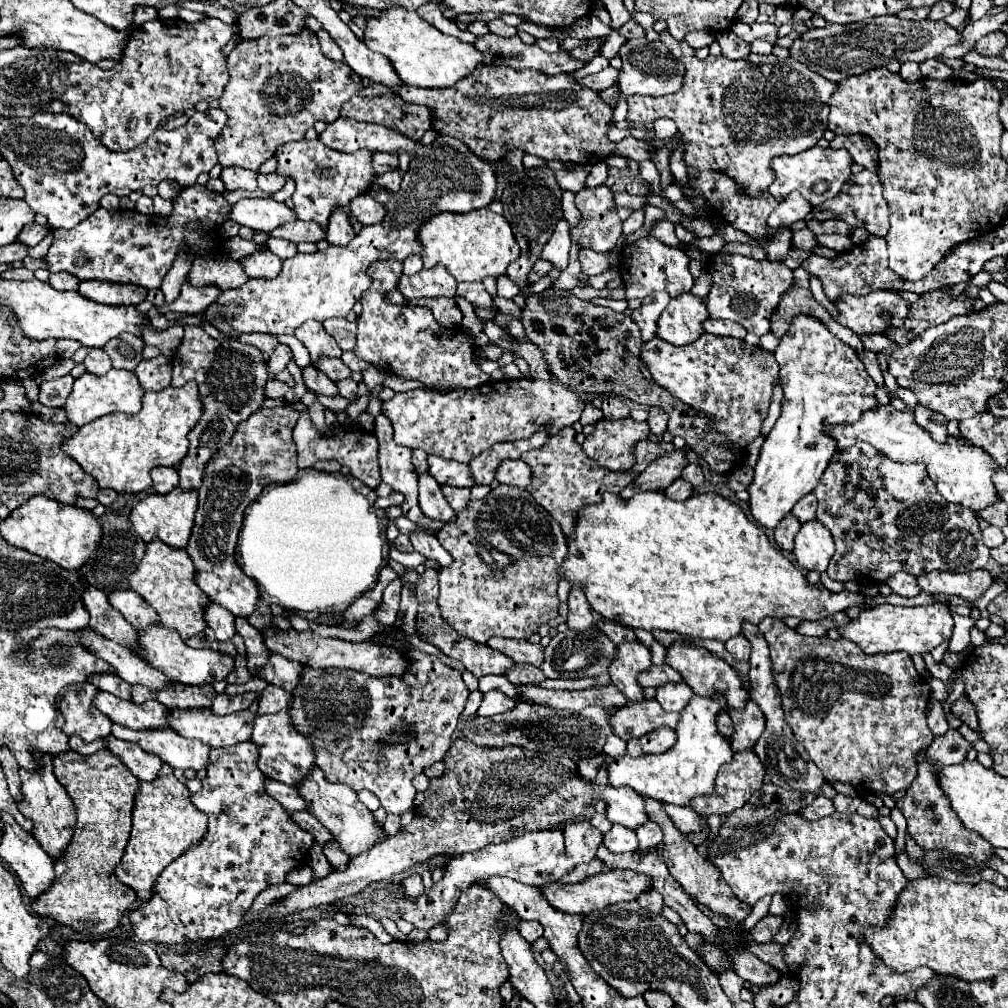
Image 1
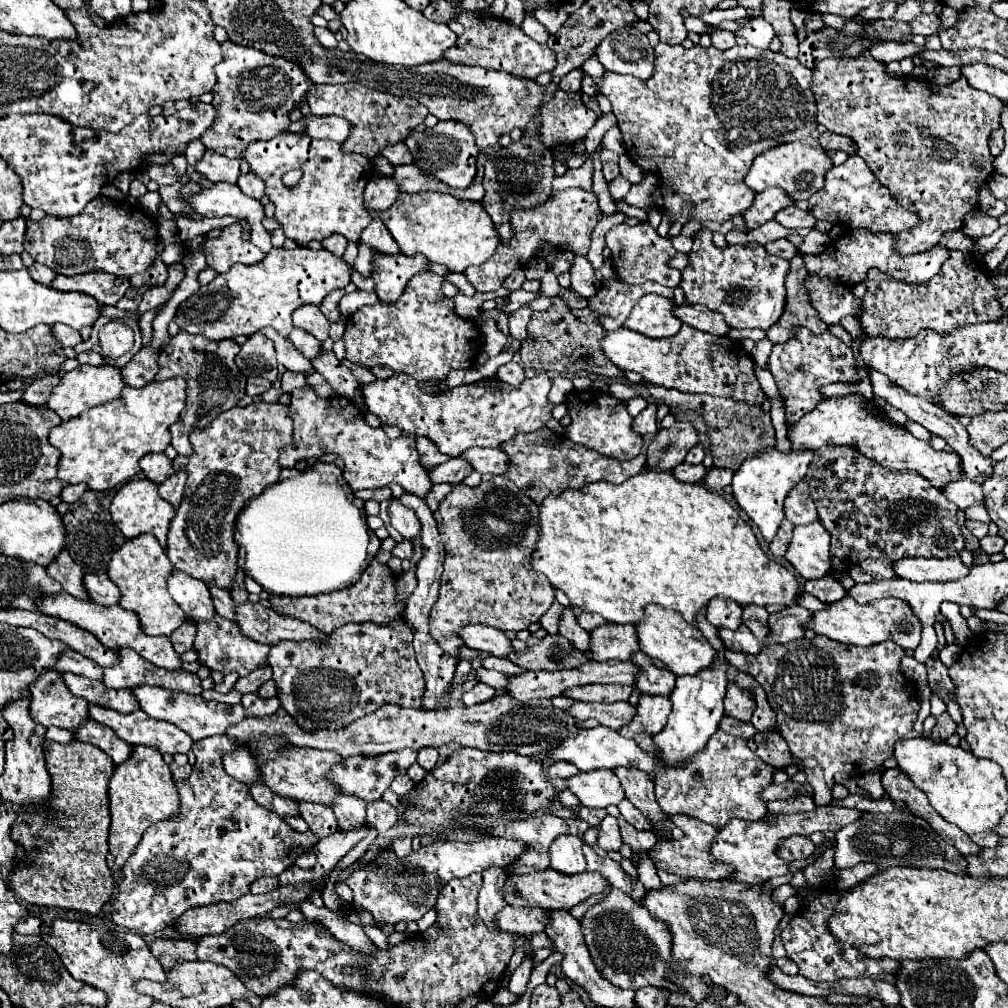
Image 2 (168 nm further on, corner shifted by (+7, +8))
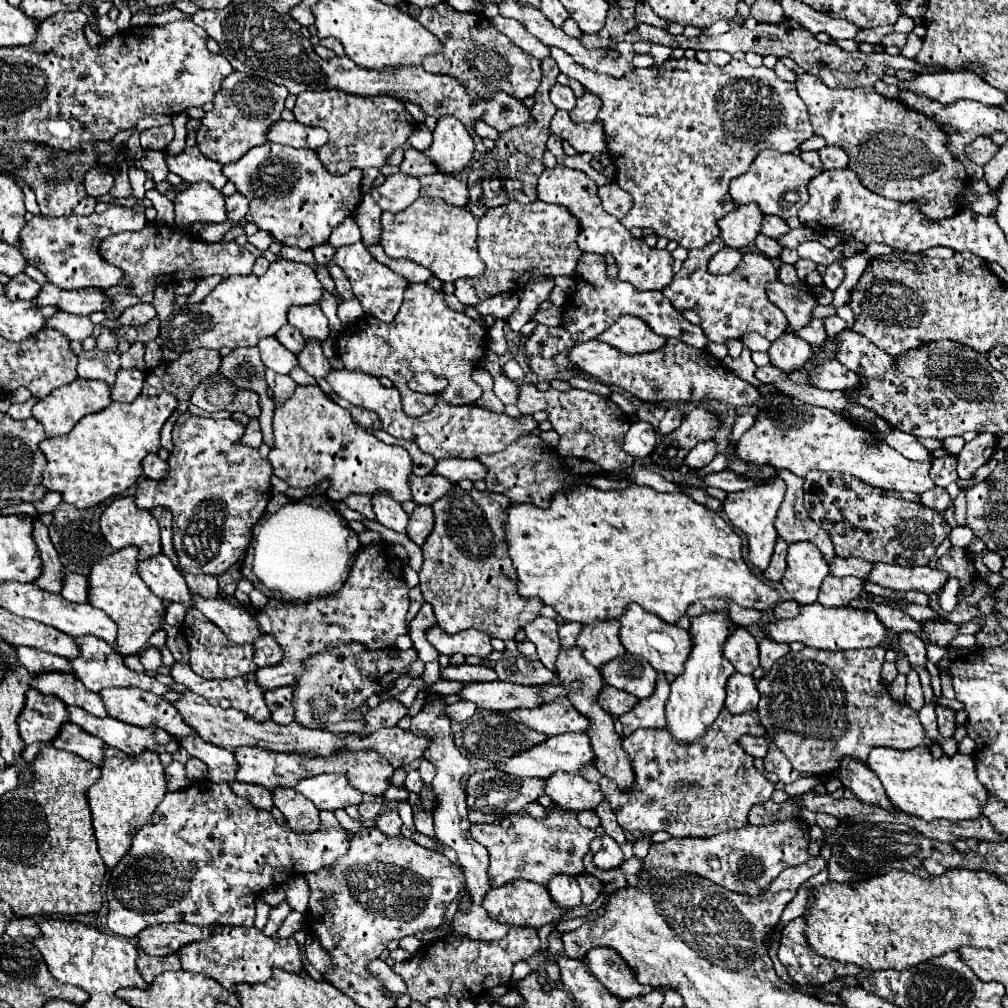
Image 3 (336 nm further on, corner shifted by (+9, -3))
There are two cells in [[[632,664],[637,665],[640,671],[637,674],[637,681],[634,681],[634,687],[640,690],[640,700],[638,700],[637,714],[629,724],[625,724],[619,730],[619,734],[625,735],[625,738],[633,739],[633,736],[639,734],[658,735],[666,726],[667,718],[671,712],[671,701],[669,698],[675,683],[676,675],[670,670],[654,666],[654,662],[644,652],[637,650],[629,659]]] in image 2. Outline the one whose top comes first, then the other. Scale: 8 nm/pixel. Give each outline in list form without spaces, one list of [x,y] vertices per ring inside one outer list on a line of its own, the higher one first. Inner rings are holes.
[[[640,650],[633,652],[629,661],[640,670],[637,681],[634,681],[634,687],[644,694],[669,696],[675,686],[676,675],[666,667],[654,666],[652,659]]]
[[[641,693],[639,698],[637,714],[619,730],[619,734],[625,735],[625,738],[633,739],[639,734],[658,735],[666,726],[671,712],[669,696]]]

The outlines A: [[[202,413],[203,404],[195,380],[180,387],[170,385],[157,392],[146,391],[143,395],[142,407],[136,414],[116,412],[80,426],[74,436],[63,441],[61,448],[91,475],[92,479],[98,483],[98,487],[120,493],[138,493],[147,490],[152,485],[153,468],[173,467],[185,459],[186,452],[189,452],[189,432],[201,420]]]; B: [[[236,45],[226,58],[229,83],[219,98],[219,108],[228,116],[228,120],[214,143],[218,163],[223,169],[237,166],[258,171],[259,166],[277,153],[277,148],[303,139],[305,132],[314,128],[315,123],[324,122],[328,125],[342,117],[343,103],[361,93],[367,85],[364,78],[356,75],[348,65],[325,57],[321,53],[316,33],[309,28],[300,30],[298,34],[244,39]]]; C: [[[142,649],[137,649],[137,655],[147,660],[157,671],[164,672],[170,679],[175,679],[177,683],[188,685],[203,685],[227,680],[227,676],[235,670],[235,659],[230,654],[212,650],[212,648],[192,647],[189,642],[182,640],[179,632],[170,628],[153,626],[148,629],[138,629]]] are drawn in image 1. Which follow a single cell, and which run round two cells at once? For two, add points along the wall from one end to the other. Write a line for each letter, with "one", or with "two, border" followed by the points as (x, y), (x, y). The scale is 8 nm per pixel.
A: one
B: one
C: one

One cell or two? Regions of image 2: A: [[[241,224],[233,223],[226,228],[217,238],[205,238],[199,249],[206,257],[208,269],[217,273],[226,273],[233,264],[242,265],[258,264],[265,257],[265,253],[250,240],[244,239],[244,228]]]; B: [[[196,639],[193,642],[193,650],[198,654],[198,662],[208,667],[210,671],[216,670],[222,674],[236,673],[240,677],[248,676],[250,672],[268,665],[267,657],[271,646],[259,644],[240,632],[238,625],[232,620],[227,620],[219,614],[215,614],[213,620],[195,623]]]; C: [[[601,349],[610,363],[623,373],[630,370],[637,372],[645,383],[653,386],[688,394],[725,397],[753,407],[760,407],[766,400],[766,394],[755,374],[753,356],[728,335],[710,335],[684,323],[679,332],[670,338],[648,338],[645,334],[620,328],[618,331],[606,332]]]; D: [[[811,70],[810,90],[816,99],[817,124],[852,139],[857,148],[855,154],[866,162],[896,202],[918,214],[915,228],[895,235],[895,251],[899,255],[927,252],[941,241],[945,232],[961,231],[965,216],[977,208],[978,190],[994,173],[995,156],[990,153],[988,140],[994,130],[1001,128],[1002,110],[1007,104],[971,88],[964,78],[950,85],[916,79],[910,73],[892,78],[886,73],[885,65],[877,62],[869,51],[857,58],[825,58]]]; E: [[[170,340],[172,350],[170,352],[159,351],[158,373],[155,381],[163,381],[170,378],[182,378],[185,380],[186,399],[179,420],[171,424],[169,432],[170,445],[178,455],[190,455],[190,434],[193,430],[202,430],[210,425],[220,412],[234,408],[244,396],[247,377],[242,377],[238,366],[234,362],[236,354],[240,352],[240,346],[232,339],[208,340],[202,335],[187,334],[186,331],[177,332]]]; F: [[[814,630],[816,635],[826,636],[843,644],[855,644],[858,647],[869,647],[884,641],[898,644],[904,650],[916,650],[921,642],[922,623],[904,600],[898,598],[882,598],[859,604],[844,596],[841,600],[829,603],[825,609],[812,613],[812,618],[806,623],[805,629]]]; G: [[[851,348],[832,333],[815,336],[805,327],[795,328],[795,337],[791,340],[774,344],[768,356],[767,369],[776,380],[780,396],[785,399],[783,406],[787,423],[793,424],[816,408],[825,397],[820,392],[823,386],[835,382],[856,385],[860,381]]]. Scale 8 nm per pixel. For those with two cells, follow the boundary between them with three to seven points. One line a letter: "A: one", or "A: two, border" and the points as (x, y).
A: one
B: one
C: one
D: one
E: one
F: one
G: one

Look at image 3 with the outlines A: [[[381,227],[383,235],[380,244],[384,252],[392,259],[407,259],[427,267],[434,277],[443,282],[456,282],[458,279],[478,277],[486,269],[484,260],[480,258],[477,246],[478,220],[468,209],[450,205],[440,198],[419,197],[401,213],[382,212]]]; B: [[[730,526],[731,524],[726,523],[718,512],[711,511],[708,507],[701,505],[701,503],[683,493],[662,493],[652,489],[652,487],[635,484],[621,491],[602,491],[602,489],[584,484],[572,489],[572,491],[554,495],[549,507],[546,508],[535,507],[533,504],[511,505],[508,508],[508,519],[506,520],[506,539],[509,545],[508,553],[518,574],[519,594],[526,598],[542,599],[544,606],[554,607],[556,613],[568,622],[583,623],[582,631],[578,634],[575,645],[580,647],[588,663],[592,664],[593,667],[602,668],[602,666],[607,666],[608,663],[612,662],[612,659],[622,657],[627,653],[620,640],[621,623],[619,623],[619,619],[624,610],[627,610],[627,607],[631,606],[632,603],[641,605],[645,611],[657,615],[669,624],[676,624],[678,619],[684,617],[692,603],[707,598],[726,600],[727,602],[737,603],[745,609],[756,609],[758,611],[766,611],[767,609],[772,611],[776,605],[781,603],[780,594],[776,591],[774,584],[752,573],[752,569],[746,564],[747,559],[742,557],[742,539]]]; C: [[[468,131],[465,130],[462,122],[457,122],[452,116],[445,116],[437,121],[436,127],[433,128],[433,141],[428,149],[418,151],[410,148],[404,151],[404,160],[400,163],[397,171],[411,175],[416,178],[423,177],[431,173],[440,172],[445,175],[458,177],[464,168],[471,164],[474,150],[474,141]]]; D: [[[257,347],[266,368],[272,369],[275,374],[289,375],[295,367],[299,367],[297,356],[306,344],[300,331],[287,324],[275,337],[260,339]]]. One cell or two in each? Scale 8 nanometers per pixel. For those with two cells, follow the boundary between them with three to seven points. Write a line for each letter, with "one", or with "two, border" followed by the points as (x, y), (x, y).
A: one
B: two, border (618, 620), (590, 622), (583, 625)
C: two, border (421, 151), (429, 161), (437, 171)
D: two, border (275, 337), (286, 349), (297, 355)

